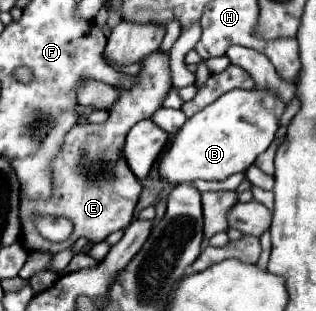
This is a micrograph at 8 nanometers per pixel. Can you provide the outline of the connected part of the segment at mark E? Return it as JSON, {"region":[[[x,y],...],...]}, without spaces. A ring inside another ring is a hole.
{"region":[[[161,52],[149,54],[149,58],[143,60],[145,66],[141,70],[141,82],[133,90],[121,90],[121,98],[109,112],[109,120],[105,124],[89,124],[81,126],[77,124],[65,138],[65,146],[61,154],[53,160],[53,196],[49,200],[21,200],[21,234],[23,244],[27,250],[33,252],[61,252],[81,236],[91,240],[91,246],[105,240],[109,232],[123,230],[133,220],[133,208],[141,194],[141,184],[129,170],[125,158],[123,158],[123,144],[125,134],[135,126],[137,122],[149,118],[153,110],[157,110],[163,104],[163,98],[171,90],[171,78],[169,78],[169,58]],[[35,216],[53,216],[53,218],[67,218],[73,222],[73,232],[63,242],[49,242],[43,238],[33,218]]]}

